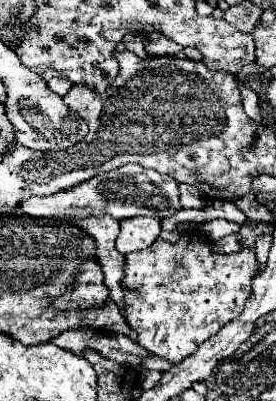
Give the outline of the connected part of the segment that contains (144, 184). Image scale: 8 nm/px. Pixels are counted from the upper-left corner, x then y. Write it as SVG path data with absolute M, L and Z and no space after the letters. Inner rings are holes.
M137 163L123 165L105 175L95 175L93 179L79 183L71 191L57 191L53 195L29 197L19 203L19 209L29 217L71 217L85 219L93 215L109 215L115 219L131 219L139 215L147 217L171 217L173 211L181 209L179 205L179 187L171 177L161 177L161 173L153 169L145 169Z

